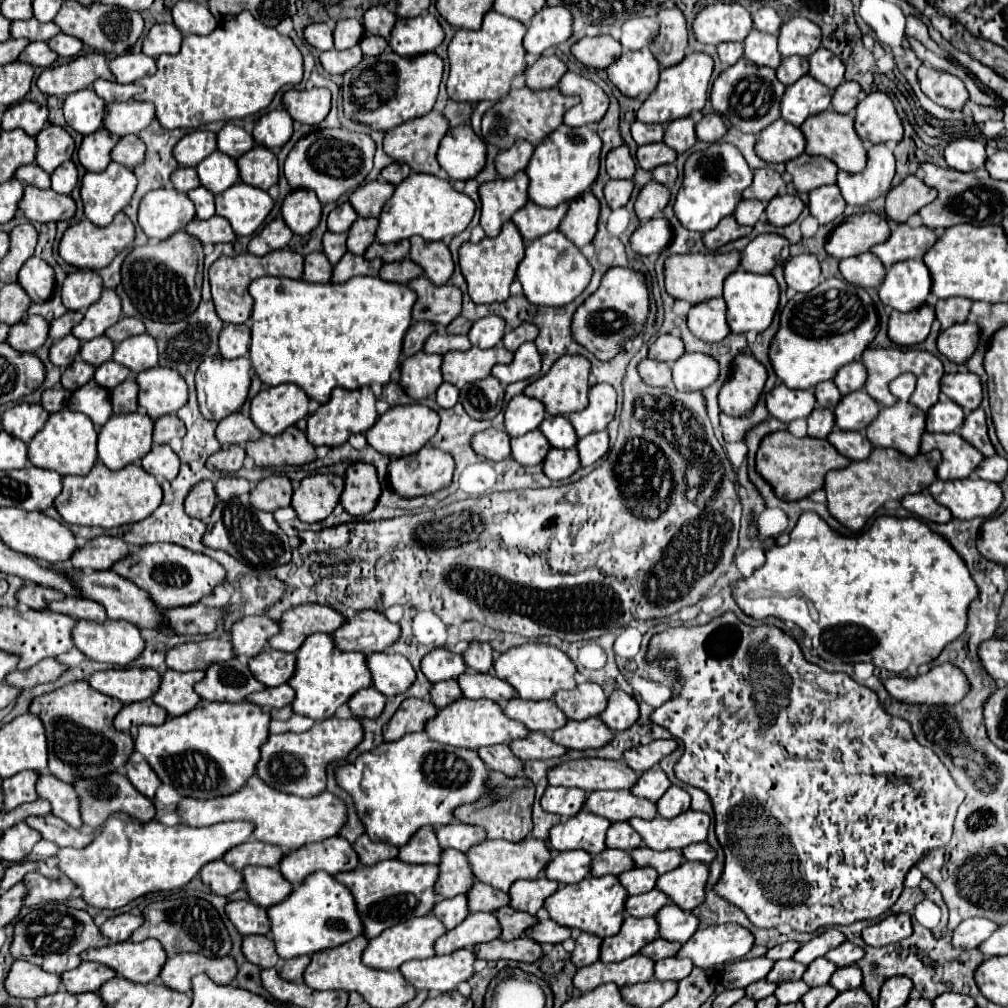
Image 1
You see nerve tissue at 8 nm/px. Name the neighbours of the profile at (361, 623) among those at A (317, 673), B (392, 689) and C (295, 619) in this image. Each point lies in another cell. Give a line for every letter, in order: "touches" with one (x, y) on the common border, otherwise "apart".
A: touches (343, 650)
B: touches (375, 652)
C: touches (338, 627)

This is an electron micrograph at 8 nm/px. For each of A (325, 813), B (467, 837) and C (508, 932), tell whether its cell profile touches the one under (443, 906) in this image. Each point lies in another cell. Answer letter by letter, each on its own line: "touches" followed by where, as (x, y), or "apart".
A: apart
B: apart
C: apart

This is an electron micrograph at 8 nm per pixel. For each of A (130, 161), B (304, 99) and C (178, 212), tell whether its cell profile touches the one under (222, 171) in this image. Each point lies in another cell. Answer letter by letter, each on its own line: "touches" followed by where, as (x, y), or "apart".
A: apart
B: apart
C: apart

